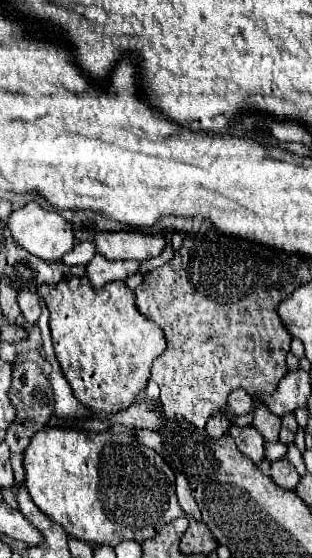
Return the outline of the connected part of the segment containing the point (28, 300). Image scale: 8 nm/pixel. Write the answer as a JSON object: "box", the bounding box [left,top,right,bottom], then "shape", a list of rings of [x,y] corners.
{"box":[19,288,41,324],"shape":[[[23,288],[19,290],[19,306],[23,312],[23,318],[27,324],[35,324],[39,314],[41,314],[41,306],[39,306],[39,294],[35,290]]]}

